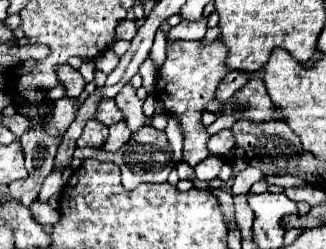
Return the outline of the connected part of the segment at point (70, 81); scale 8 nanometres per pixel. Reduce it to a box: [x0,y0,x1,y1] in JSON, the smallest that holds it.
[57,65,87,97]

